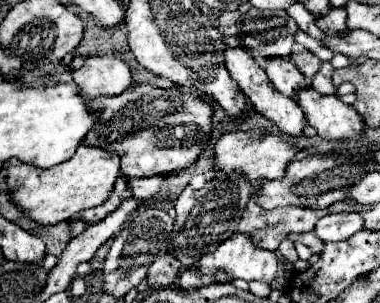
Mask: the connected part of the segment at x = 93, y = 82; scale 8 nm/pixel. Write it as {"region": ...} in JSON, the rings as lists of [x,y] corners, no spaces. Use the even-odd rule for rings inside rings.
{"region":[[[88,57],[84,65],[72,73],[80,95],[94,99],[100,95],[120,95],[132,85],[128,65],[118,57]]]}

